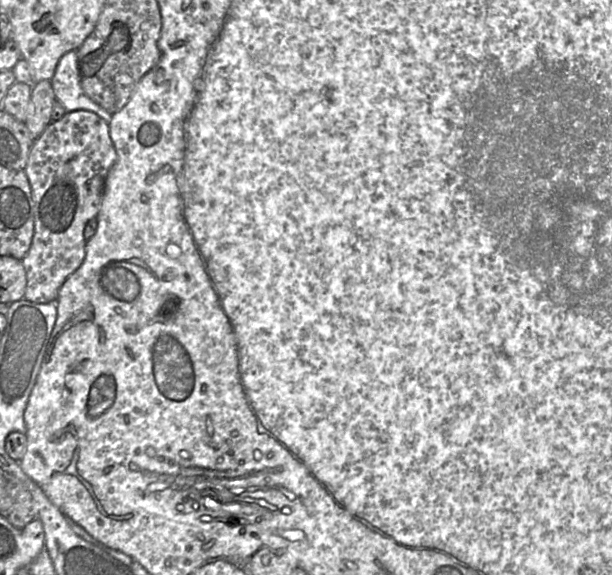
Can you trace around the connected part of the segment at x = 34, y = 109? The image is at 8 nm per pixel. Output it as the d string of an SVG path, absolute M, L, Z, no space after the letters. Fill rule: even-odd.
M49 80L32 84L30 100L30 113L25 125L34 139L42 135L47 126L52 122L51 115L56 96Z

